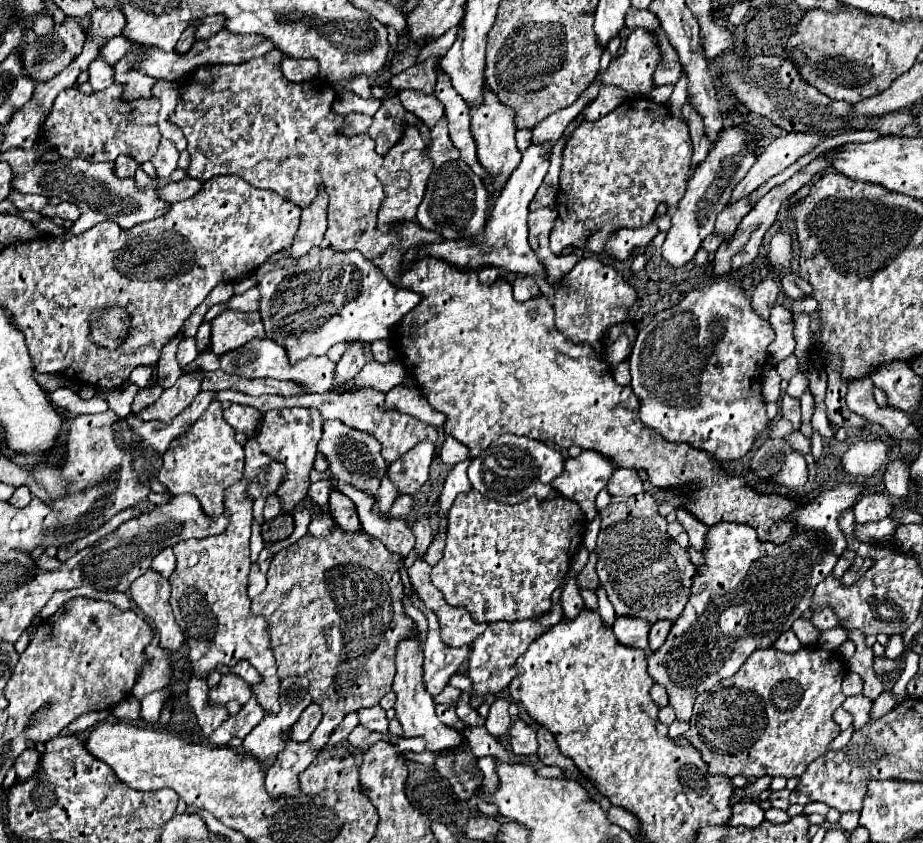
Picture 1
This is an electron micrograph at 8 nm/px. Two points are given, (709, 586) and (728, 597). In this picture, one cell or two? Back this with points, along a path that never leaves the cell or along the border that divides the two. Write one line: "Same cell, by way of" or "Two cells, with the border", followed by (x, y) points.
Same cell, by way of (722, 599)

